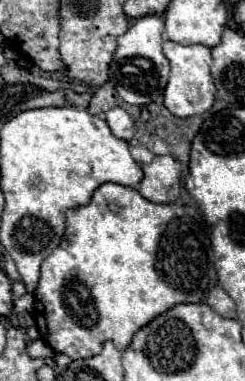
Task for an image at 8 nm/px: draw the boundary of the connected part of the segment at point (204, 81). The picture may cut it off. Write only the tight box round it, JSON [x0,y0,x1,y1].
[163,42,215,118]

